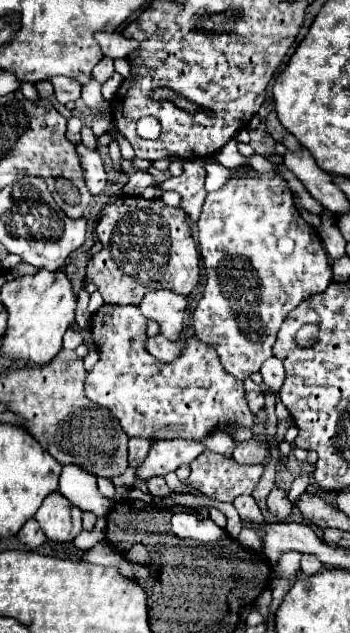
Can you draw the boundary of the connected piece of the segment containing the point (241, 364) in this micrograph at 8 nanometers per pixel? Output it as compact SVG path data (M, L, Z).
M251 172L247 176L229 178L215 194L207 194L199 228L199 252L205 264L205 292L193 310L195 336L213 346L223 368L235 378L249 378L259 372L261 364L273 356L277 332L289 312L313 294L323 292L331 284L331 264L315 230L301 218L293 206L287 182L275 174Z

